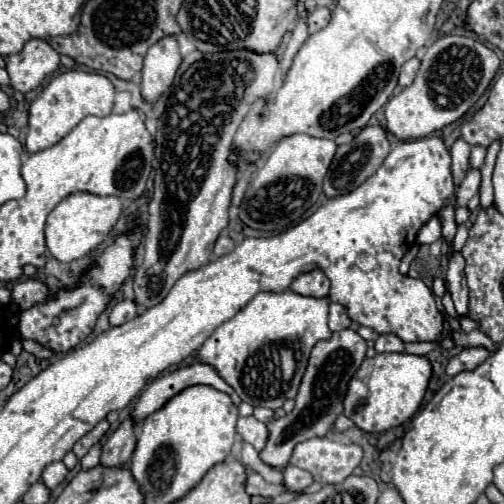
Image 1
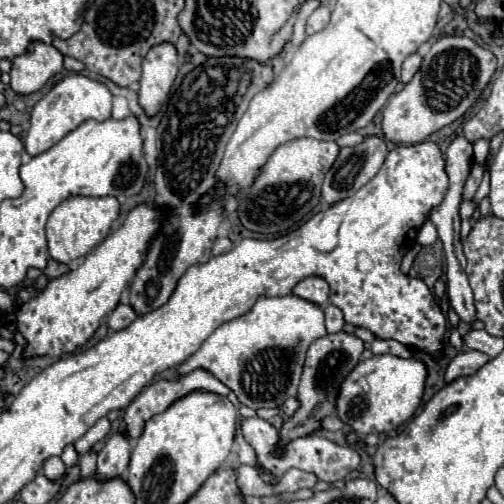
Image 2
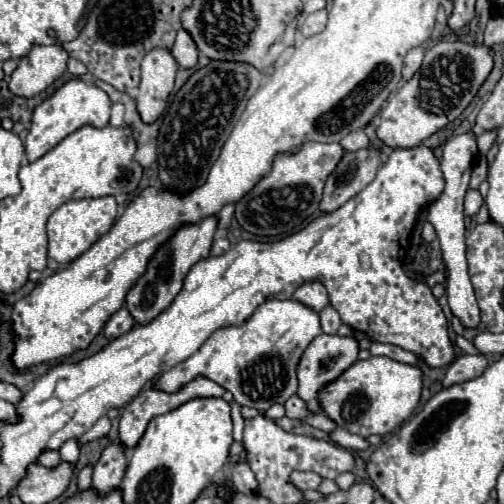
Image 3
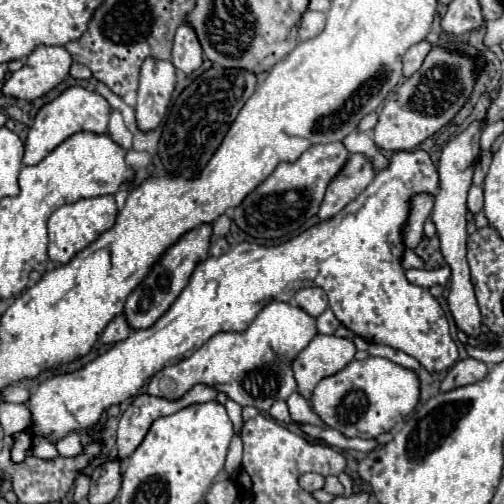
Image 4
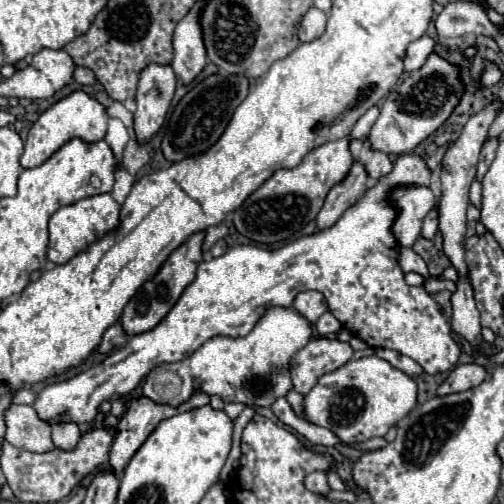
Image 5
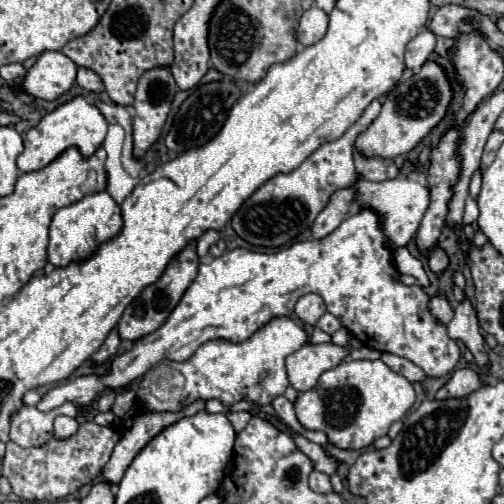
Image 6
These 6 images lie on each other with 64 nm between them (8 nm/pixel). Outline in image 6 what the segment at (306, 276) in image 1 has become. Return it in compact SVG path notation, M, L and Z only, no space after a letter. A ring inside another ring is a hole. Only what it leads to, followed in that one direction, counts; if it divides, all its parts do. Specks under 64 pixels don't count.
M304 294L296 306L294 306L294 314L304 322L304 324L316 324L318 318L326 312L326 304L318 294Z

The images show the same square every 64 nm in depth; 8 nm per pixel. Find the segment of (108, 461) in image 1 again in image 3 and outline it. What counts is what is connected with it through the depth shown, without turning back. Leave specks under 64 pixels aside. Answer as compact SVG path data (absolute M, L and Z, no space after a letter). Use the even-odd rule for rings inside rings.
M108 444L102 454L100 460L94 466L94 478L92 478L92 486L100 492L106 494L114 488L120 488L122 476L126 472L126 448L122 444Z

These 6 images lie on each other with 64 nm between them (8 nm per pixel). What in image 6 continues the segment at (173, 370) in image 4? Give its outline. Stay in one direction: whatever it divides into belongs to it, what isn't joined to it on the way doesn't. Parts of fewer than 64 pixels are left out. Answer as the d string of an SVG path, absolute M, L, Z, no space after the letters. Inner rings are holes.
M276 316L270 322L266 322L260 330L256 330L248 340L234 344L228 340L210 340L202 344L194 356L186 362L170 362L182 376L184 386L178 400L160 400L150 390L150 378L144 376L140 380L138 388L138 400L152 410L170 410L178 412L184 408L184 404L190 404L192 400L210 400L216 398L224 406L232 406L234 402L246 400L250 404L270 404L276 396L284 394L284 390L290 386L286 378L284 360L288 354L300 350L308 342L308 334L292 316Z

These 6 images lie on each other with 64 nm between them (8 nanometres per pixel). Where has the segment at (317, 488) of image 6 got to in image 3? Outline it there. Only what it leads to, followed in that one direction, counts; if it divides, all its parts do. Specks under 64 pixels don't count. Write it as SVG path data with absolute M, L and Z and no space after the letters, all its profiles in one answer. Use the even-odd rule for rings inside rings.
M292 472L290 474L290 484L294 484L298 490L306 490L306 488L312 488L316 490L318 484L320 484L320 476L316 476L314 472Z

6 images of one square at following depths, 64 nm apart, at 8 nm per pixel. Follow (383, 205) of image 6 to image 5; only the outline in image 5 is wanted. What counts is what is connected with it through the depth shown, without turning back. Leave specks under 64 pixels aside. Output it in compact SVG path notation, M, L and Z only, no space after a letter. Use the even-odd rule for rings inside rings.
M400 186L390 194L392 204L400 210L396 224L392 226L400 246L412 246L422 230L424 216L436 206L436 196L430 188Z

